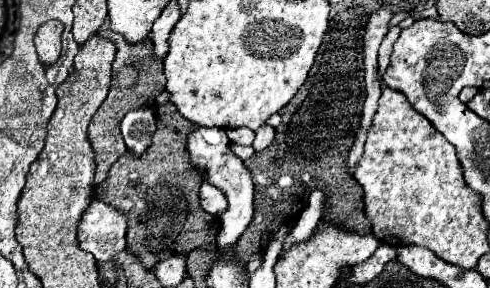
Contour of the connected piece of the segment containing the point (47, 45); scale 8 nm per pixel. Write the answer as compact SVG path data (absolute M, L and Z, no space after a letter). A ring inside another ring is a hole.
M47 21L39 27L35 35L35 47L39 53L39 61L43 65L51 65L61 55L61 33L63 23L61 21Z

